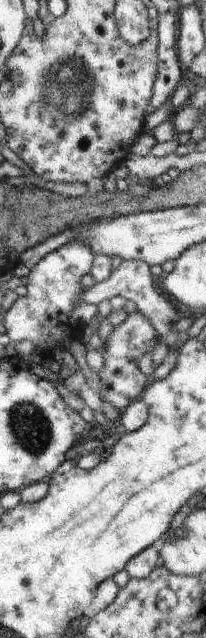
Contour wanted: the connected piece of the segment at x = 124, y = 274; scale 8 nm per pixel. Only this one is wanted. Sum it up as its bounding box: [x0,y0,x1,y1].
[80,260,190,353]

